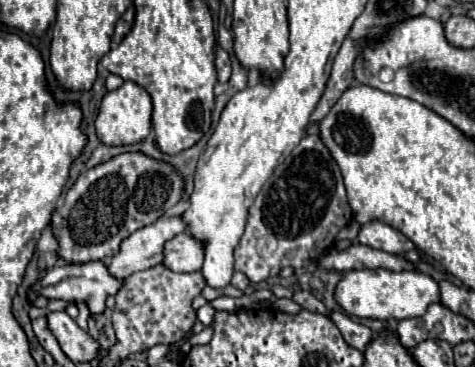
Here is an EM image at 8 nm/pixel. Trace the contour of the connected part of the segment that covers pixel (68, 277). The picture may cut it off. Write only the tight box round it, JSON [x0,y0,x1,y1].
[27,259,123,315]

